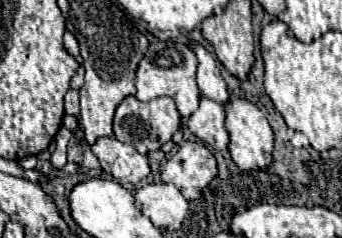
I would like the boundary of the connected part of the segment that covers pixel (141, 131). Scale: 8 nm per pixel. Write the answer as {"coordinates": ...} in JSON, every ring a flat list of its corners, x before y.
{"coordinates":[[126,97,118,107,114,115,114,137,122,143,132,145,138,153,146,155,150,151,158,151,180,127,180,113,174,105,174,99,170,97,158,97,154,101,142,103,136,97]]}

